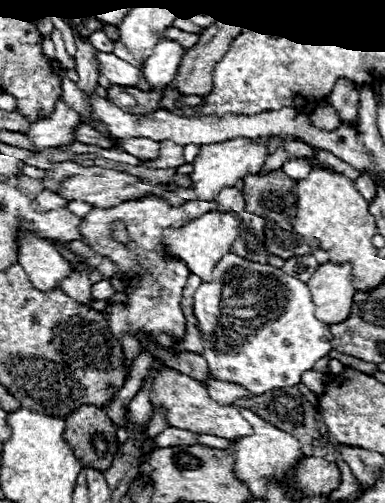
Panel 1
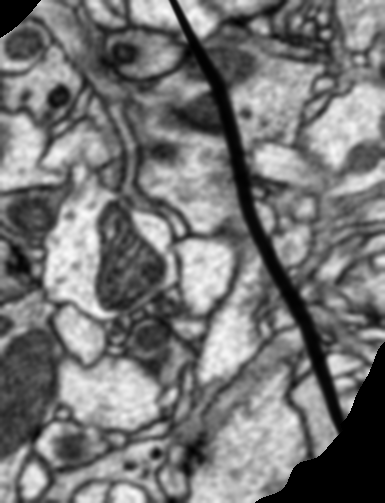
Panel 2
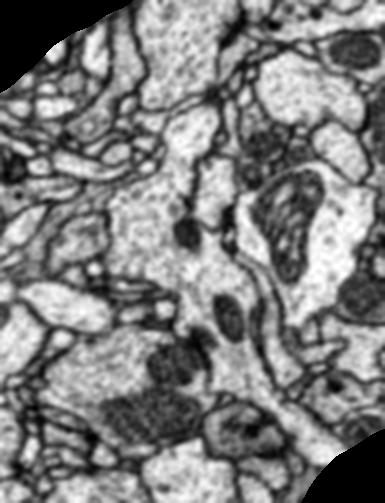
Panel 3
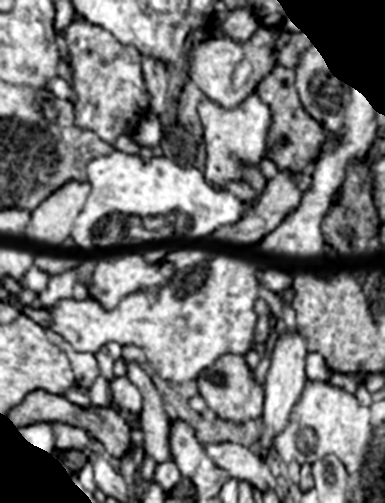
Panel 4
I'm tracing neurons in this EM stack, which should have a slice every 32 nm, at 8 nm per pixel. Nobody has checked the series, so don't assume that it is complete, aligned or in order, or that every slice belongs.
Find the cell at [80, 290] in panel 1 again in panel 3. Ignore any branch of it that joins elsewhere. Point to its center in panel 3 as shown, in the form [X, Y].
[137, 313]

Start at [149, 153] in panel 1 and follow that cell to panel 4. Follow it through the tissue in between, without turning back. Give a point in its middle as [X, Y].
[126, 394]

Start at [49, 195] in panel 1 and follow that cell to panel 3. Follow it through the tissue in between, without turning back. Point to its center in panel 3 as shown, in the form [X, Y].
[72, 274]

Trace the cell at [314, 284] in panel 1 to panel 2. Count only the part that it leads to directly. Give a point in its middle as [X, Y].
[84, 337]

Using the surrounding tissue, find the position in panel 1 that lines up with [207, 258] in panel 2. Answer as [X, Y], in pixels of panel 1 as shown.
[198, 248]

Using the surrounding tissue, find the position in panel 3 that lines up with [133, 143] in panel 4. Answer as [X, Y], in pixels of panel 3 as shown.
[375, 239]

